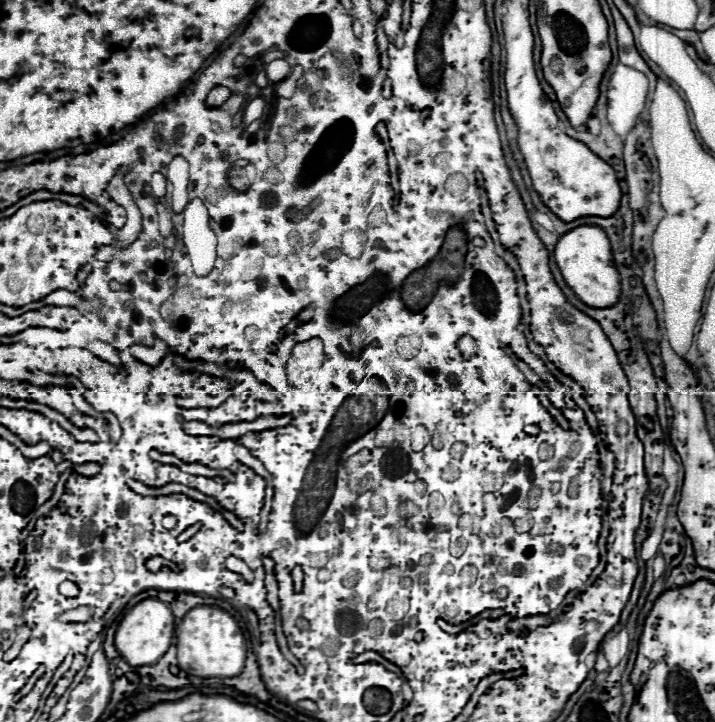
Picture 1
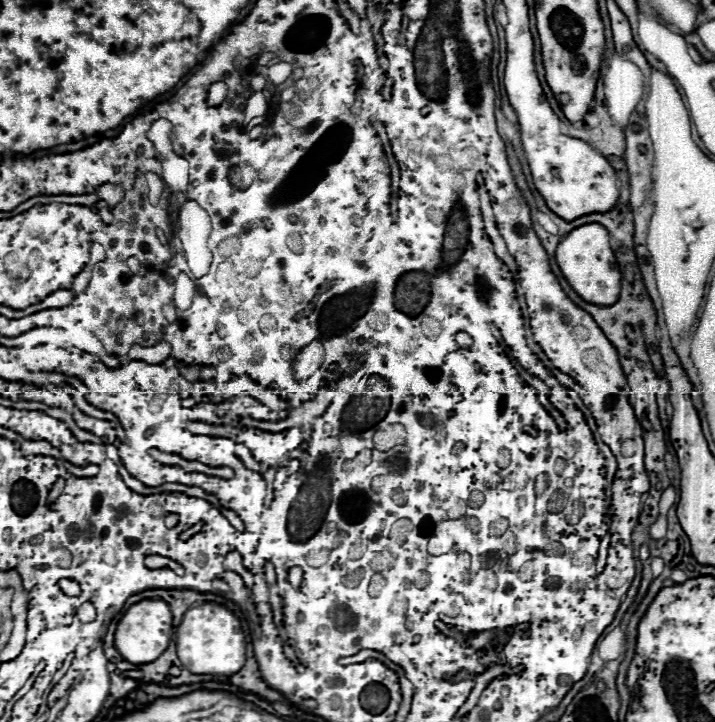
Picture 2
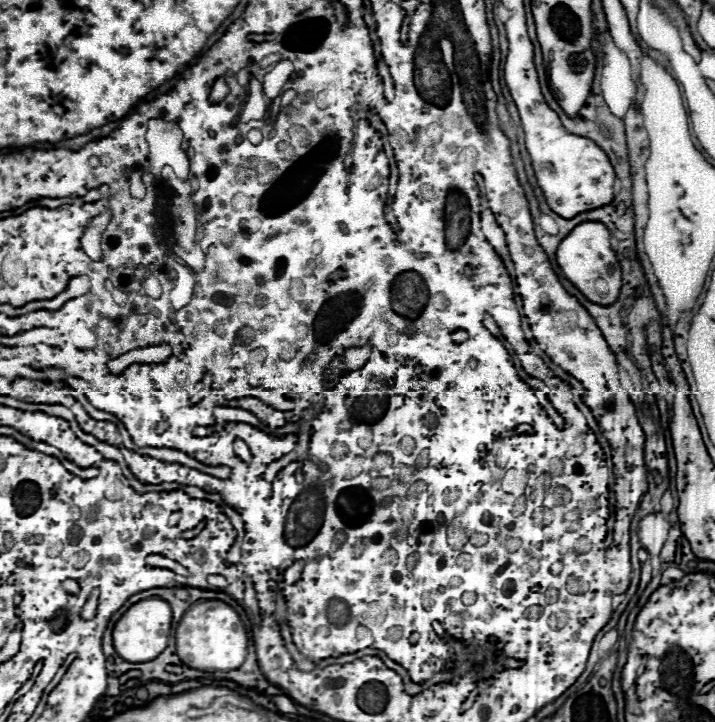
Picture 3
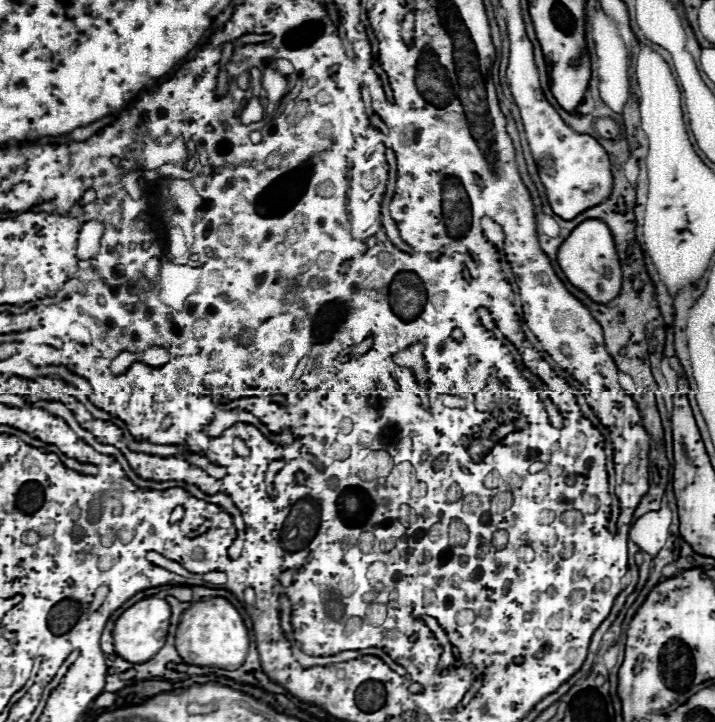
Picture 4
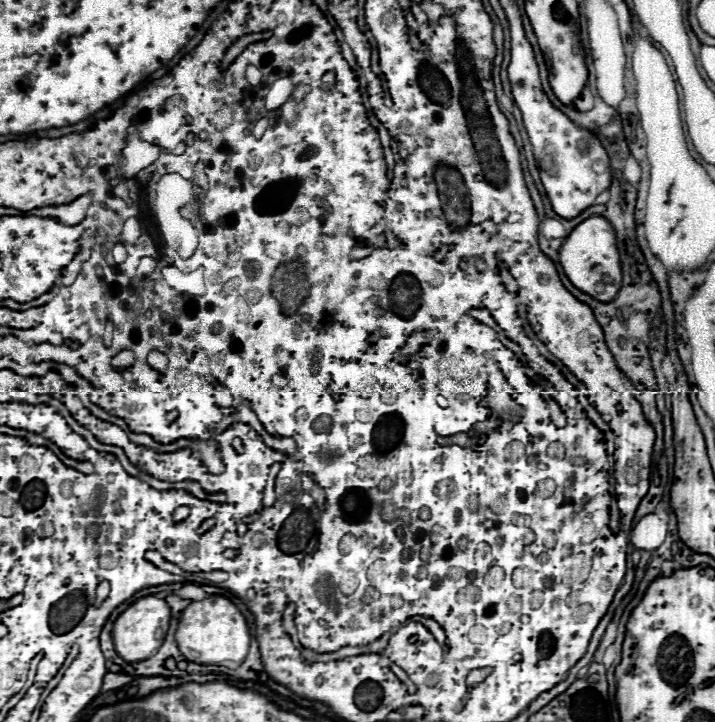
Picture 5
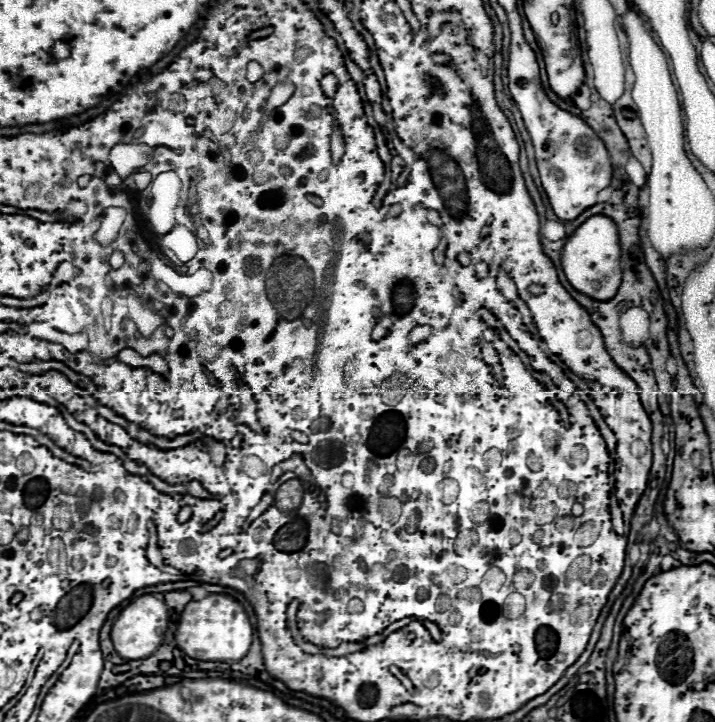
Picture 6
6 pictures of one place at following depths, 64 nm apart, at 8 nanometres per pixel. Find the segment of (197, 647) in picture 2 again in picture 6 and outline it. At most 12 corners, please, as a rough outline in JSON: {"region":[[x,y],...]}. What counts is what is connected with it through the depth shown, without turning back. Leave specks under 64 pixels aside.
{"region":[[228,596],[190,602],[178,648],[202,662],[240,662],[252,644]]}

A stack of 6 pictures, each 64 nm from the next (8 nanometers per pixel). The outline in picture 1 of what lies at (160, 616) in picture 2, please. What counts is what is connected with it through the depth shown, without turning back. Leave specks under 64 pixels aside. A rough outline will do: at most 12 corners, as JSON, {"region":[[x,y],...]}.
{"region":[[142,600],[116,630],[116,648],[134,668],[170,648],[174,614]]}

